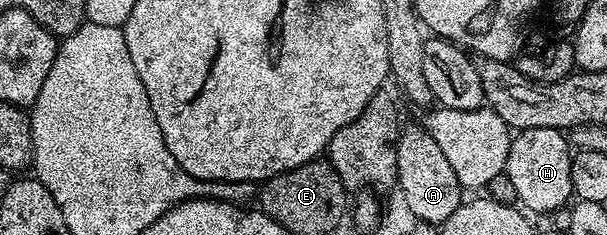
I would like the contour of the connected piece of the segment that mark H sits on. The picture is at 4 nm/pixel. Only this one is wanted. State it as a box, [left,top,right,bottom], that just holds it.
[504,128,573,214]

